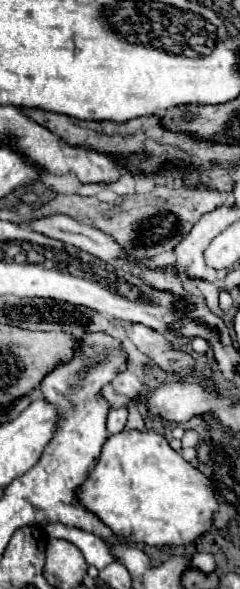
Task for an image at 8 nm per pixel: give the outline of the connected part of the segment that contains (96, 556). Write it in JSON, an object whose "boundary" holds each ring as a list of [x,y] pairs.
{"boundary":[[[52,523],[52,525],[46,525],[44,529],[50,537],[64,539],[64,541],[70,541],[72,545],[76,545],[82,551],[88,565],[94,565],[96,569],[104,569],[106,565],[110,565],[114,561],[114,555],[110,553],[108,545],[94,533],[88,533],[88,531],[82,531],[76,527],[68,527],[62,523]]]}

